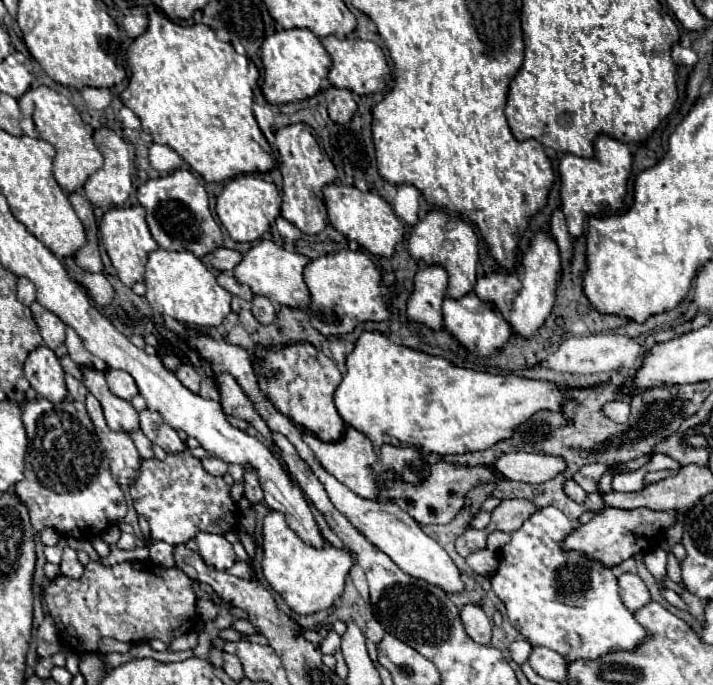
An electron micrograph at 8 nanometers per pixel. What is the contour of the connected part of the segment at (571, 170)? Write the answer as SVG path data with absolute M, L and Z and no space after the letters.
M598 136L594 144L594 158L580 158L574 154L564 154L560 160L562 178L562 212L568 222L572 238L580 238L584 232L584 218L598 214L602 208L620 210L626 196L626 184L632 170L632 154L626 142L612 140L610 136Z

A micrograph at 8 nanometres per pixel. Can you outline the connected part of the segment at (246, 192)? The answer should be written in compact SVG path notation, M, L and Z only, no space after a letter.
M244 174L232 178L216 200L216 214L234 242L254 242L270 230L270 224L280 214L280 194L272 182Z

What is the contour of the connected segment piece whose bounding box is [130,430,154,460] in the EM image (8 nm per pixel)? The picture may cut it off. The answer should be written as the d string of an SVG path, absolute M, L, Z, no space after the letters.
M140 430L132 432L130 436L132 436L132 440L134 440L134 444L136 444L138 454L140 454L140 458L142 458L142 460L148 460L148 458L152 458L152 456L154 456L154 452L152 452L152 442L150 442L150 440L140 432Z

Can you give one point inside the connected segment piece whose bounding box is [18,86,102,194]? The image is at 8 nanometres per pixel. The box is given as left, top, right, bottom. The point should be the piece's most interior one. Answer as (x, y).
(46, 114)

